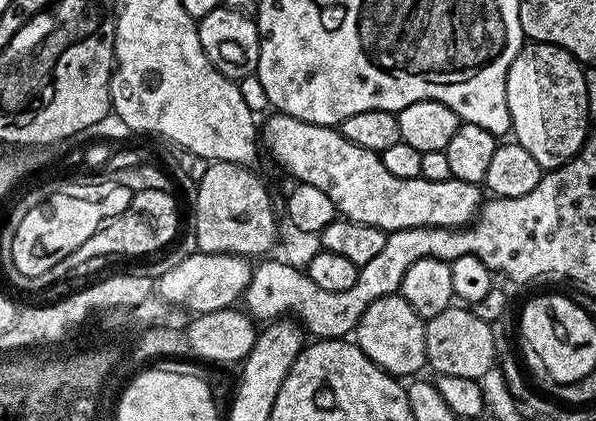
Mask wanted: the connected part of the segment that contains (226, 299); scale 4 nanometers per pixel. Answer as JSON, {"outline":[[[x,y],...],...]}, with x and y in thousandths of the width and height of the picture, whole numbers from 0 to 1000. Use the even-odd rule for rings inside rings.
{"outline":[[[320,599],[315,613],[302,618],[295,632],[287,632],[273,651],[273,663],[265,663],[263,698],[282,729],[302,727],[307,736],[315,736],[320,751],[347,746],[374,736],[381,729],[393,729],[399,708],[401,715],[413,701],[414,677],[421,663],[423,625],[413,613],[403,613],[398,603],[337,603]]]}

